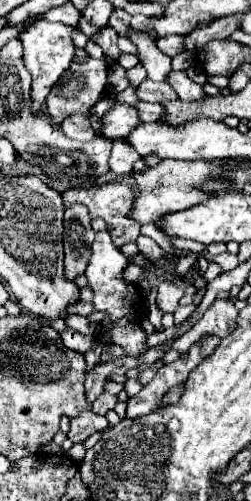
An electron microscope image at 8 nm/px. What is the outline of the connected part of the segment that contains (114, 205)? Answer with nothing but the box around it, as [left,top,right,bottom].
[63,172,140,248]

